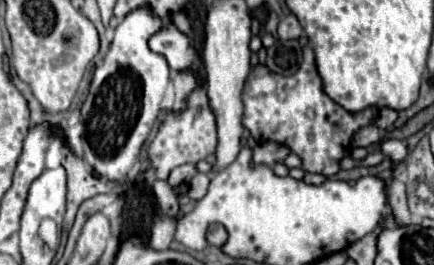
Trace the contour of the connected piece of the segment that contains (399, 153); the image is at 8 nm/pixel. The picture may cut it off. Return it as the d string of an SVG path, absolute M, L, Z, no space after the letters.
M394 138L384 140L384 142L376 142L374 148L378 148L382 154L388 154L388 156L394 160L394 164L402 162L402 160L408 156L408 148L406 148L406 144L400 142L400 140L394 140Z

